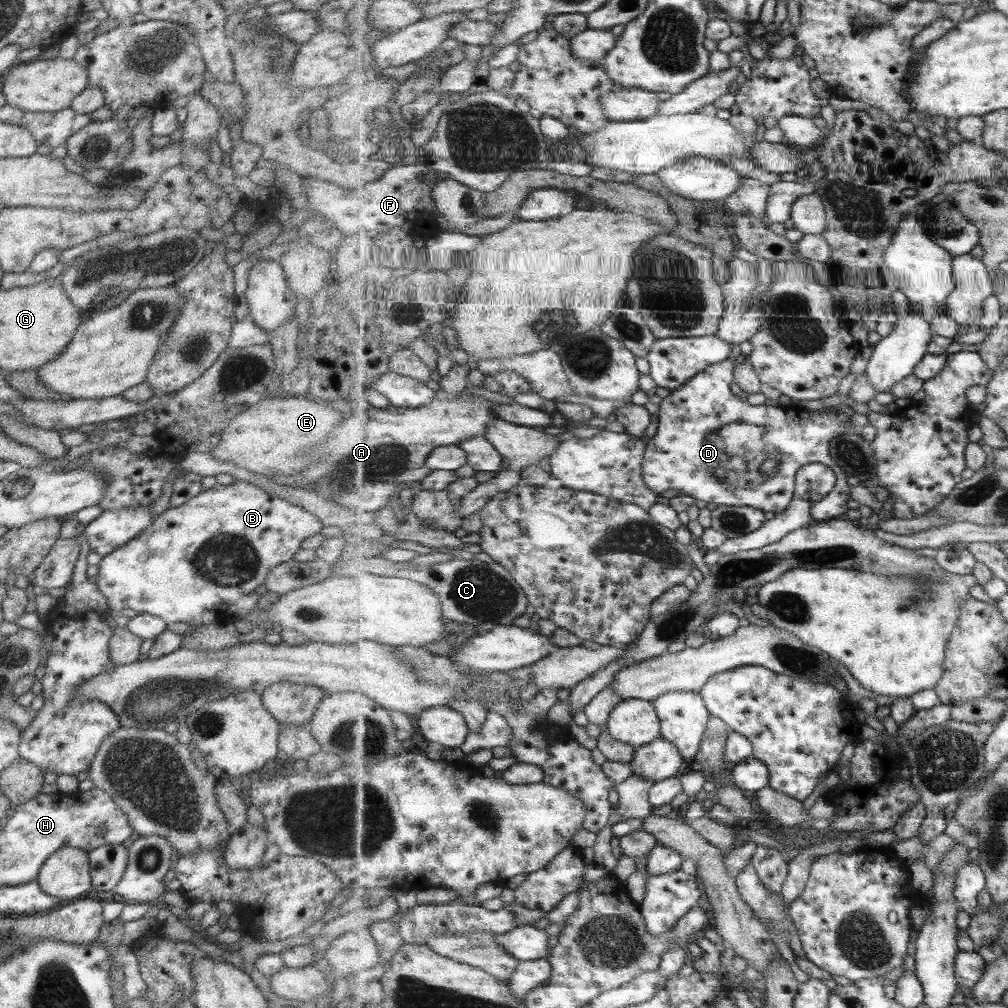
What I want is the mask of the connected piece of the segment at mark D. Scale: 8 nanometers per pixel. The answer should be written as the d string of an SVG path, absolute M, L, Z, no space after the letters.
M733 358L724 360L722 363L712 364L707 367L703 372L699 372L698 375L687 381L682 387L676 388L671 391L668 397L663 398L659 404L659 425L657 433L652 437L651 440L647 440L646 451L644 454L644 461L642 464L643 476L646 480L647 486L654 489L656 493L663 494L667 490L678 490L680 494L689 495L697 500L703 500L706 503L714 502L717 506L750 506L755 507L765 512L773 512L776 514L785 512L793 502L796 495L796 475L801 467L806 464L823 463L830 466L838 476L835 488L819 502L816 502L810 510L810 516L815 521L829 521L830 519L837 519L843 517L847 510L853 505L851 499L851 485L849 480L851 477L841 468L830 455L830 442L840 438L853 431L853 422L851 422L850 416L846 416L844 413L831 412L830 409L825 408L822 410L808 410L798 406L786 406L779 403L770 403L769 401L764 402L761 405L752 406L739 395L731 392L731 384L734 380L734 370L736 363Z

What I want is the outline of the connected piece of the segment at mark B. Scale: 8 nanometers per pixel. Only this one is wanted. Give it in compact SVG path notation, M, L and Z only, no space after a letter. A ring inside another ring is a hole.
M233 479L233 481L227 485L215 483L211 488L203 488L201 492L188 498L183 504L168 507L160 515L157 515L145 528L142 528L142 531L139 531L138 535L132 536L131 540L115 548L115 550L109 552L109 554L103 555L98 562L98 573L94 583L98 591L106 598L108 608L114 613L118 613L123 608L131 608L131 610L134 610L136 613L147 613L147 615L157 616L166 623L183 622L188 625L205 626L205 624L211 624L211 622L215 621L217 616L219 616L219 612L233 610L240 596L249 594L256 586L262 584L265 575L276 564L291 559L291 556L299 550L302 540L322 531L324 531L324 527L316 516L313 516L313 514L303 510L301 507L295 506L295 504L283 500L280 496L265 492L265 490L259 488L256 484L237 479ZM221 558L225 558L225 560L229 558L229 562L231 562L233 568L245 572L245 576L241 576L243 580L241 580L239 584L235 586L221 586L217 584L213 578L207 576L205 570L211 568L211 566L213 566L217 560L221 560Z

